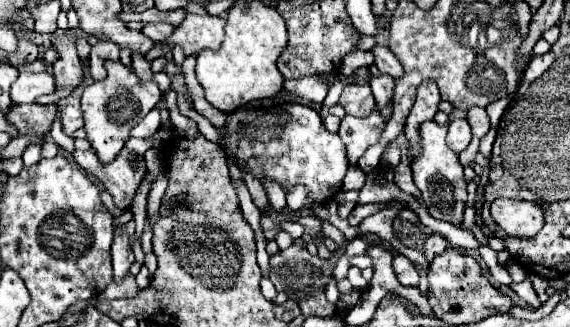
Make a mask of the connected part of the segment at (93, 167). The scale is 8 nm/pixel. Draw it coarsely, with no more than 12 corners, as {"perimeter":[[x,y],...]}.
{"perimeter":[[125,148],[109,164],[93,150],[73,160],[105,184],[115,204],[129,208],[147,166]]}

